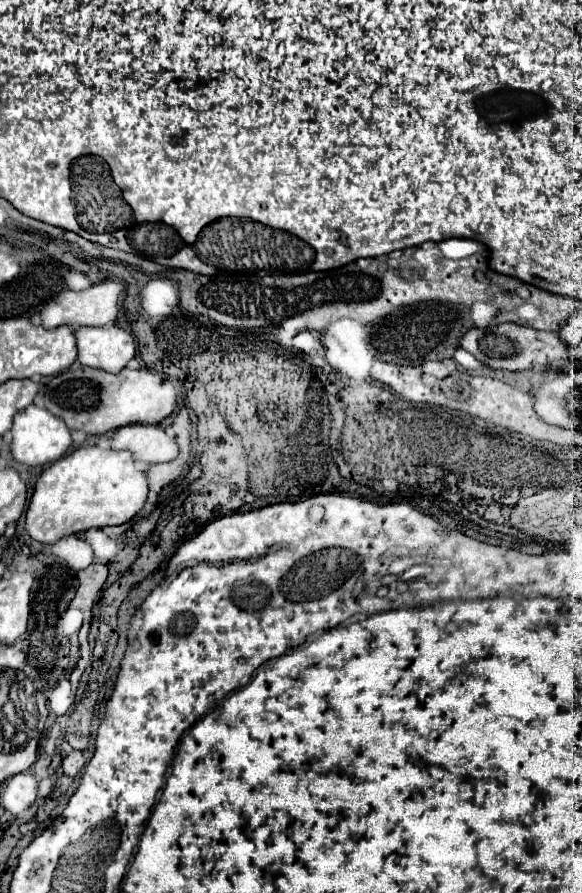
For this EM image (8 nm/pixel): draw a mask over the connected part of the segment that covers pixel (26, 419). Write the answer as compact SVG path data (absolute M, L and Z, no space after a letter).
M30 405L24 411L18 411L18 415L14 415L10 453L18 463L26 463L32 467L52 463L60 459L70 449L70 445L72 445L72 439L70 439L70 429L66 427L66 423L60 417L46 411L44 407Z

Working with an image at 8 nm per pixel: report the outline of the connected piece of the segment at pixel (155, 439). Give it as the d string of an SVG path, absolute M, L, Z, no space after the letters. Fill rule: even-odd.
M158 425L118 427L110 437L112 449L126 449L136 461L166 463L178 455L178 445Z

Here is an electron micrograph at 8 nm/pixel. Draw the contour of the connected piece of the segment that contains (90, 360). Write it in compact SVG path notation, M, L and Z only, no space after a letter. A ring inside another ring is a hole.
M116 325L80 327L74 331L78 361L86 367L118 373L136 353L136 341L130 331Z

